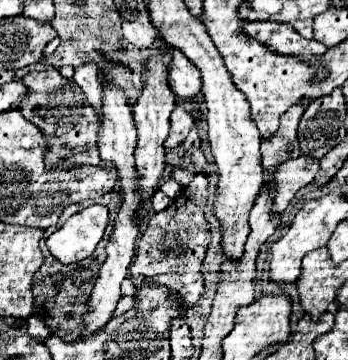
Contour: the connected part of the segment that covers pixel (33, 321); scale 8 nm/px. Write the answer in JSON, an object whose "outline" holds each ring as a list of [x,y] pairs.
{"outline":[[[28,317],[26,323],[28,323],[28,333],[30,333],[34,339],[43,342],[50,335],[50,329],[48,329],[38,317]]]}

